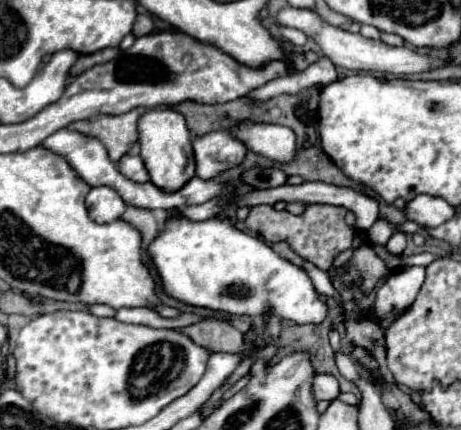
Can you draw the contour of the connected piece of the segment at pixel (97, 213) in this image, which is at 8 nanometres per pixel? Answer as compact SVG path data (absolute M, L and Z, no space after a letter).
M94 186L86 196L86 208L94 222L108 224L124 214L126 204L116 190L110 190L110 186Z

